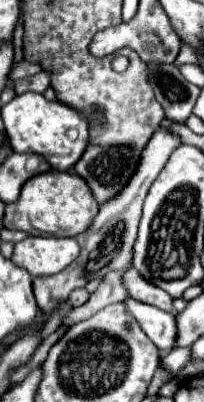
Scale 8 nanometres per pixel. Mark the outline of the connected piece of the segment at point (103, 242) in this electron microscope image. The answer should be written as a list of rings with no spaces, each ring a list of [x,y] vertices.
[[[156,130],[154,136],[150,138],[148,146],[142,150],[142,160],[140,160],[136,174],[132,176],[132,182],[128,182],[128,186],[120,192],[120,198],[114,198],[112,202],[106,202],[104,206],[100,206],[100,212],[94,218],[90,230],[76,236],[78,244],[82,246],[82,252],[76,258],[76,262],[72,262],[72,266],[64,268],[60,274],[34,278],[34,282],[32,282],[34,296],[38,302],[38,308],[44,316],[48,316],[52,310],[56,310],[58,304],[66,302],[72,290],[84,288],[92,278],[104,276],[108,270],[122,270],[130,262],[132,246],[136,240],[136,230],[138,230],[138,222],[140,222],[140,214],[142,214],[142,202],[148,194],[148,188],[152,186],[152,182],[156,180],[156,176],[160,174],[160,170],[164,168],[164,164],[168,162],[170,154],[176,146],[180,146],[180,138],[176,138],[174,134],[168,134],[168,130]]]

